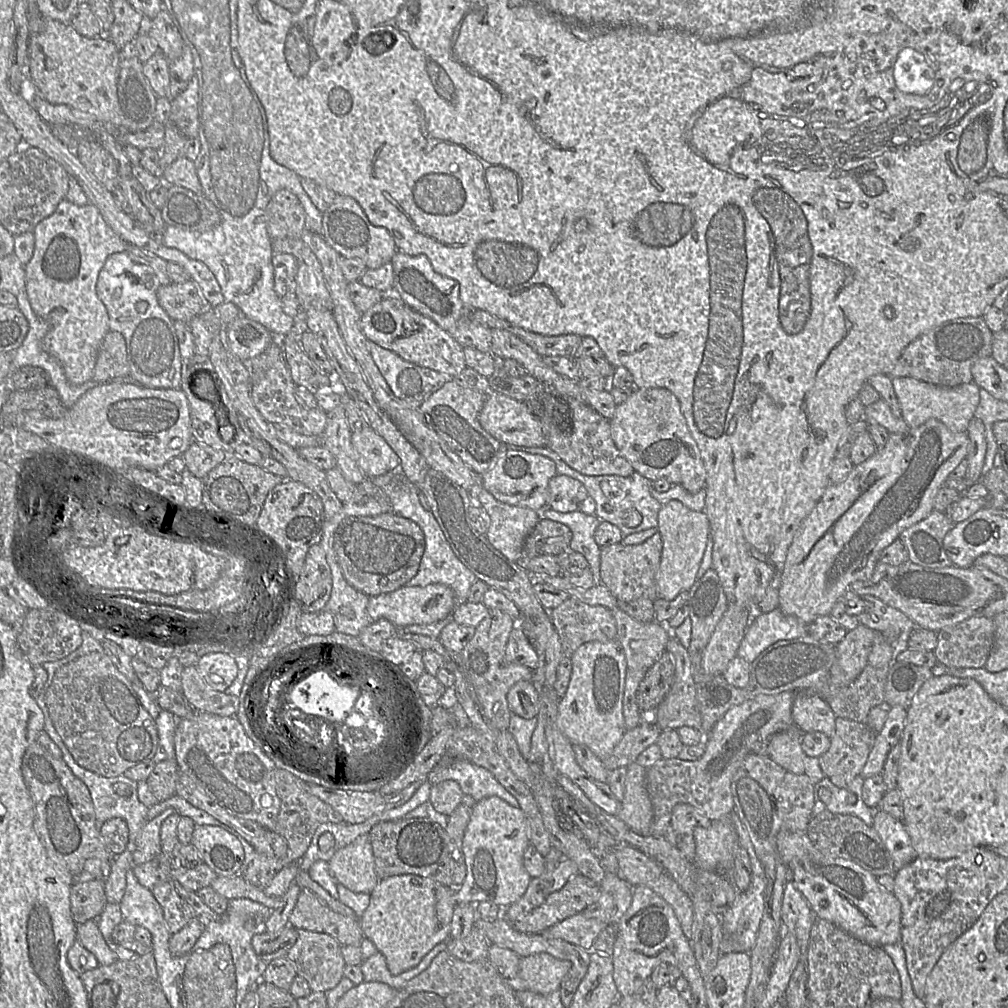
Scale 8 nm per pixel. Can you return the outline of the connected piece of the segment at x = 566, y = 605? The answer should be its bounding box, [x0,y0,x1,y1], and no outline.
[549,597,616,657]

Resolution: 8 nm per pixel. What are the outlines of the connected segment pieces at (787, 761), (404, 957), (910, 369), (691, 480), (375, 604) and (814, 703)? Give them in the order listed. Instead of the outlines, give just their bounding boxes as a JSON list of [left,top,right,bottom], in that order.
[[767,732,805,774],[358,874,459,975],[891,317,993,387],[609,388,706,493],[367,584,457,629],[792,692,837,737]]

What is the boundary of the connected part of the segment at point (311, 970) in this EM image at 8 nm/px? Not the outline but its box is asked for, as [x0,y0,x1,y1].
[287,930,346,992]

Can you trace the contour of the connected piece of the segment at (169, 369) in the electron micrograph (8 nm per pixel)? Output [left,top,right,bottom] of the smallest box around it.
[96,251,183,389]

